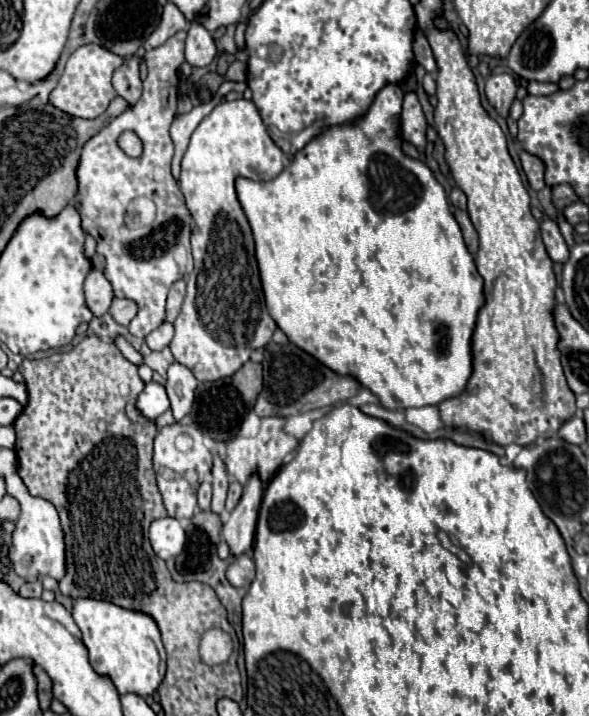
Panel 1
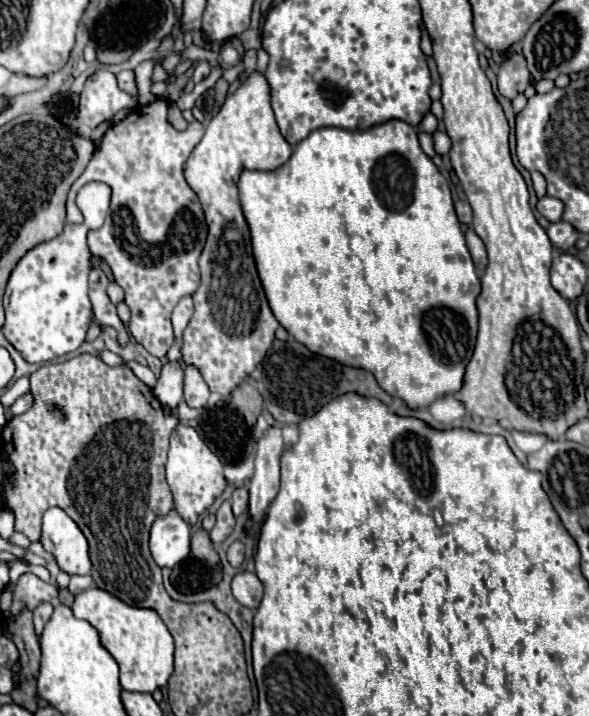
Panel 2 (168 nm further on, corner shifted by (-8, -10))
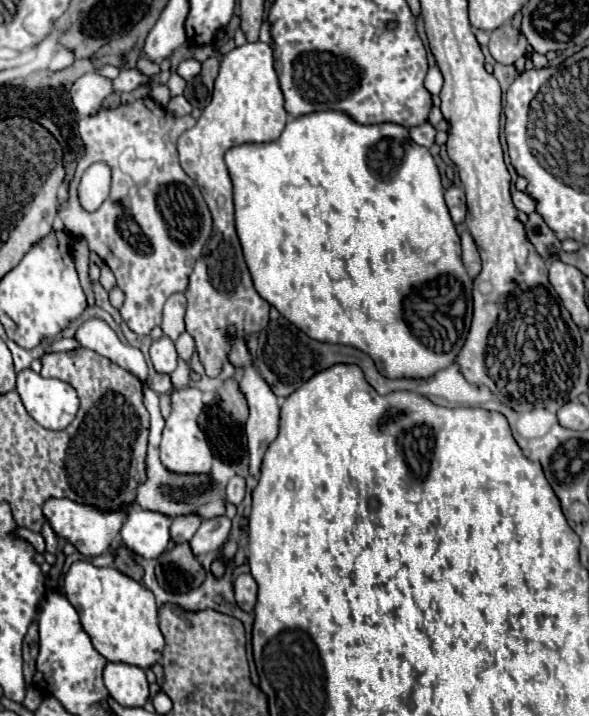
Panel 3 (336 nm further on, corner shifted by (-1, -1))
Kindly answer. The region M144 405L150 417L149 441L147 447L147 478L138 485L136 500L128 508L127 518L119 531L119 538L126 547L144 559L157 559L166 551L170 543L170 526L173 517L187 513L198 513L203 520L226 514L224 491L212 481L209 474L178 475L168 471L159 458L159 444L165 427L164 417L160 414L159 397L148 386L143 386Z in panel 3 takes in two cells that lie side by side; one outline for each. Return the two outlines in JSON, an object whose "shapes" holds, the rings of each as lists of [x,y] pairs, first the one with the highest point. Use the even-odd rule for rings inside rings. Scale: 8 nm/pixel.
{"shapes":[[[[143,386],[144,405],[150,417],[149,441],[147,447],[147,478],[138,485],[133,506],[149,511],[158,511],[169,518],[187,513],[198,513],[203,520],[226,514],[224,491],[212,481],[209,474],[178,475],[168,471],[159,458],[159,444],[165,427],[164,417],[160,414],[159,397],[148,386]]],[[[137,506],[129,507],[126,514],[125,523],[119,531],[122,542],[144,559],[160,558],[170,543],[173,518]]]]}

